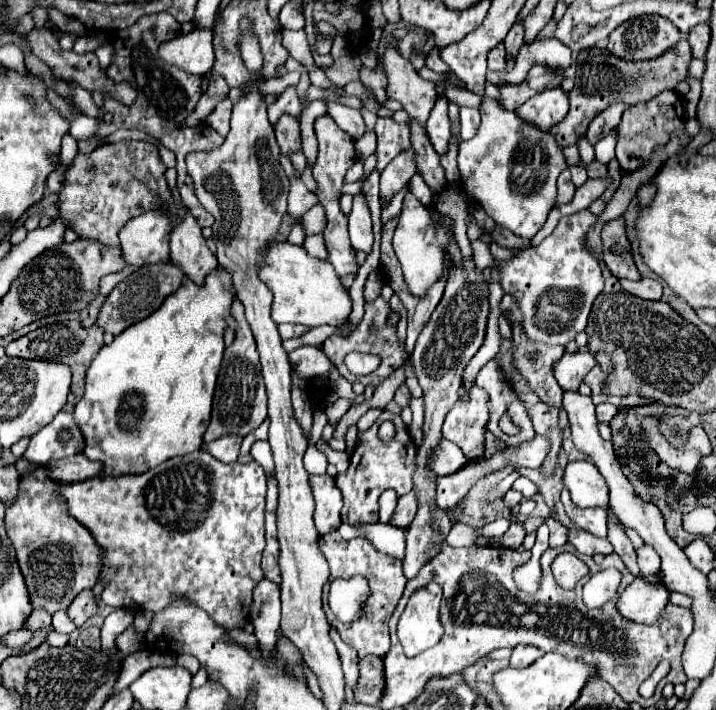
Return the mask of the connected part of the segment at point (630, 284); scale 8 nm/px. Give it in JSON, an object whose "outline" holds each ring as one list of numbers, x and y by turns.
{"outline":[[641,278,637,282,633,280,621,280,621,286,637,296,637,298,643,298,643,300,661,300,661,284,657,280,651,280,651,278]]}

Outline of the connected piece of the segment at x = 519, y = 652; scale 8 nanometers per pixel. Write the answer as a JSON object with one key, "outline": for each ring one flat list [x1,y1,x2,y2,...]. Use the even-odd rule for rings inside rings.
{"outline":[[517,646,511,654,511,666,513,668,527,668,531,666,535,660,539,660,543,656,543,652,539,648,533,646]]}

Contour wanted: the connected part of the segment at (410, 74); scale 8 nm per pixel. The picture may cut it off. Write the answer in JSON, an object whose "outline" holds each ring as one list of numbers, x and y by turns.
{"outline":[[387,48,381,62,389,80,387,96,399,100,407,114,425,128,429,112,437,100,435,84,423,80,413,68,413,64,407,62,397,48]]}

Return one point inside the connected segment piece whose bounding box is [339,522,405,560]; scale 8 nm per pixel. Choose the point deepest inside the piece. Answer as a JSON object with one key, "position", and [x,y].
{"position":[391,541]}

